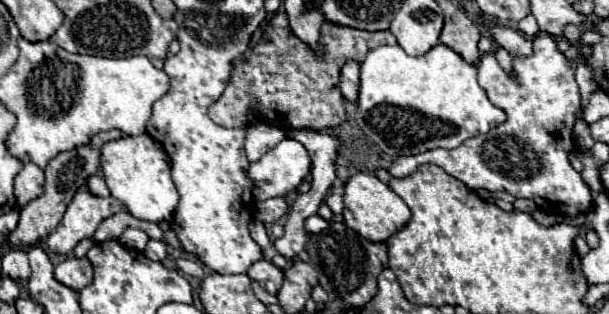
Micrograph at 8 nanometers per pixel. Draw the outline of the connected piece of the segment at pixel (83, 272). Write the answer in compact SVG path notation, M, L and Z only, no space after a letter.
M69 257L55 267L55 279L73 291L81 291L93 283L93 267L87 259Z

